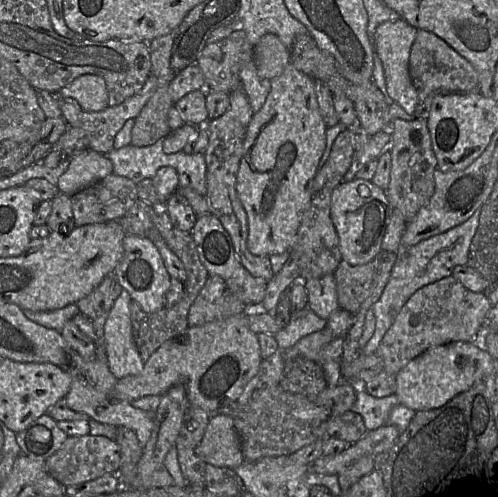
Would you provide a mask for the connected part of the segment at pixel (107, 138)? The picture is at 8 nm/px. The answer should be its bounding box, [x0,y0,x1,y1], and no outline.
[50,75,157,157]

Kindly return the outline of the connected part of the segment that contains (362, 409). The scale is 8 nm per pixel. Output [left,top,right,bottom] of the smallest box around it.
[351,388,400,431]

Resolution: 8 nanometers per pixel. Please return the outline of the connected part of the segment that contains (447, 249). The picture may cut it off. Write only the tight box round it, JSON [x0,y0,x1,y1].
[361,209,480,355]

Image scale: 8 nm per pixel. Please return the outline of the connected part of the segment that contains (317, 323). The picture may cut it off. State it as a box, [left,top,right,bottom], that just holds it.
[274,307,327,350]

